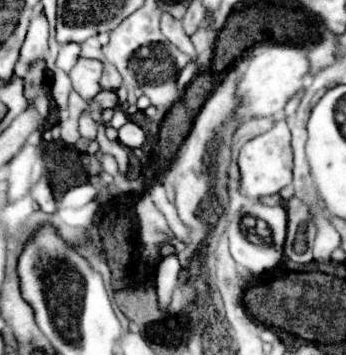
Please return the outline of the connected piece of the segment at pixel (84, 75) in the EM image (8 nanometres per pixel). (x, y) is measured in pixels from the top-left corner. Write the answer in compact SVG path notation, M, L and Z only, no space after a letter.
M79 59L77 65L71 69L73 89L85 99L91 101L99 91L99 79L103 75L103 63L95 59Z

